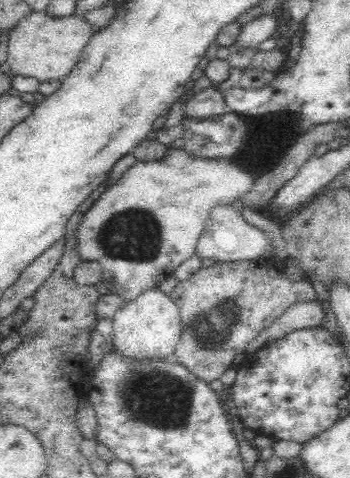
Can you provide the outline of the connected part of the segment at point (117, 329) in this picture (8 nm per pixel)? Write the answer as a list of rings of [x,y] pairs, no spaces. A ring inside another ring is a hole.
[[[159,286],[142,291],[136,299],[125,302],[112,318],[114,330],[109,338],[116,353],[130,359],[167,359],[173,357],[182,324],[179,307]]]

